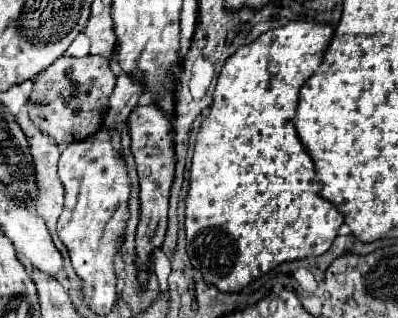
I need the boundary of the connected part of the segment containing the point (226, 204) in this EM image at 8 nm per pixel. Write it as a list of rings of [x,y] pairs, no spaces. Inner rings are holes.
[[[315,22],[285,24],[241,46],[227,58],[219,74],[211,112],[195,138],[189,192],[185,198],[185,242],[191,264],[203,274],[207,284],[213,284],[221,292],[239,292],[283,262],[325,254],[337,238],[343,214],[331,202],[317,196],[313,160],[291,122],[299,102],[299,88],[321,64],[321,54],[331,36],[333,26]]]

